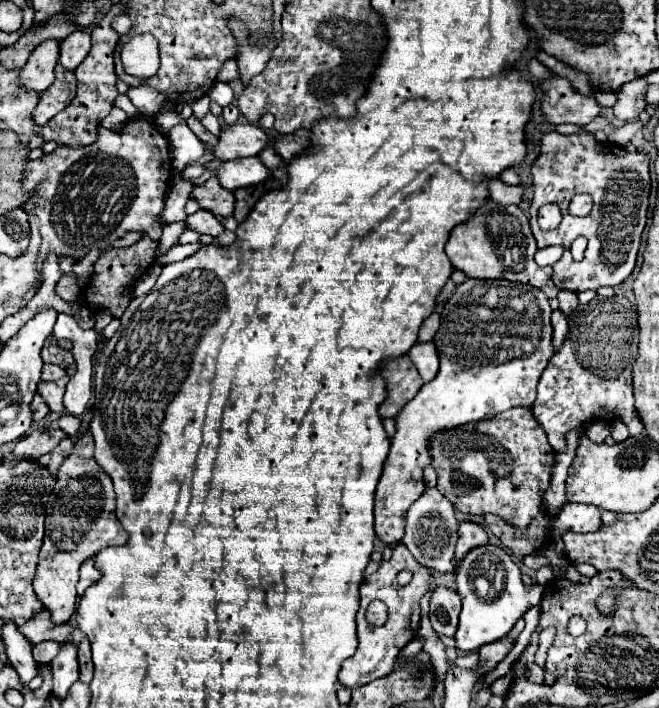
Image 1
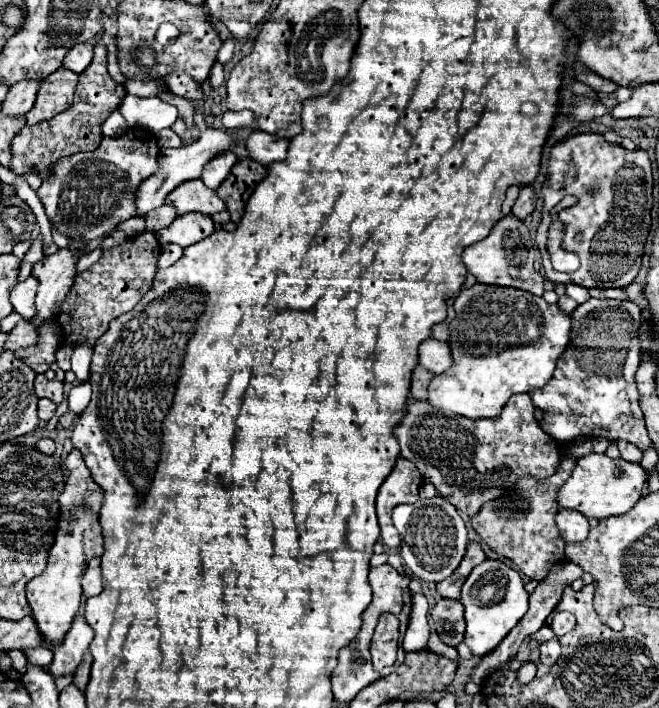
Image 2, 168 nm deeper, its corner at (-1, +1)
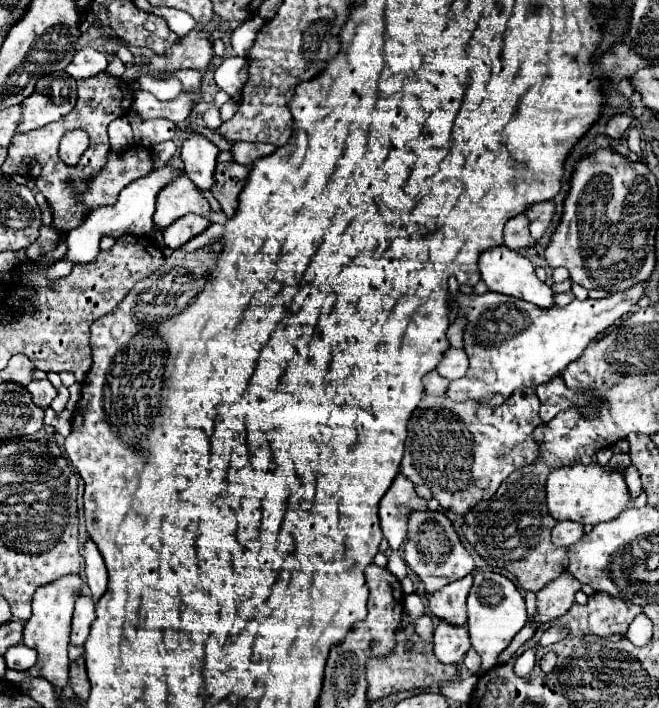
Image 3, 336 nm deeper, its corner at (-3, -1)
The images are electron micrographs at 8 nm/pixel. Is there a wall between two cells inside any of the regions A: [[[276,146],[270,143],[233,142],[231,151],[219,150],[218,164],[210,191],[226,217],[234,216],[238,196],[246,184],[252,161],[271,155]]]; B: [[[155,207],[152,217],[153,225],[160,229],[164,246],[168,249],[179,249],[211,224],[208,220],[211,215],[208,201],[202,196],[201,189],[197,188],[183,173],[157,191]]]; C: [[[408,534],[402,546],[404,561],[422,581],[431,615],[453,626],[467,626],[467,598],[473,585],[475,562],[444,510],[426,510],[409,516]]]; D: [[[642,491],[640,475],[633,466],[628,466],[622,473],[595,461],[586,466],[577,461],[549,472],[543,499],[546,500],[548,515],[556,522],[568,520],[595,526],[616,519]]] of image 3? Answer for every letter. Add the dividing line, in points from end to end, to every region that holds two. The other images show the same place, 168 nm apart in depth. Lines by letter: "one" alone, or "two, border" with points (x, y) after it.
A: two, border (229, 152), (233, 161), (249, 166)
B: two, border (207, 218), (200, 214), (187, 213), (177, 218), (161, 232)
C: two, border (472, 574), (470, 573), (457, 581), (449, 582), (437, 590), (426, 591)
D: two, border (623, 472), (623, 479), (631, 501)

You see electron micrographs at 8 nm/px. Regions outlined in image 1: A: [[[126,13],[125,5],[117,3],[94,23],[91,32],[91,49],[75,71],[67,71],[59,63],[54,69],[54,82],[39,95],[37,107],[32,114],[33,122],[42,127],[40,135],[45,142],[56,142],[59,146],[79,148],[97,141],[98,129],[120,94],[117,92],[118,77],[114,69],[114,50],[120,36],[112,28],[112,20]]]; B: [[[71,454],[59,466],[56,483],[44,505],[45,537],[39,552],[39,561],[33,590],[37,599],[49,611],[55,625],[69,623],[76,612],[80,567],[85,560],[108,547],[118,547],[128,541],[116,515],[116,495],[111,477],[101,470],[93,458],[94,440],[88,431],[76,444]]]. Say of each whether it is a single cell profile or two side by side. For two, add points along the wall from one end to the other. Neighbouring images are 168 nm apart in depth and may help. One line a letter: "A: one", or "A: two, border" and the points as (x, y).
A: two, border (74, 71), (74, 96), (61, 111), (56, 113), (42, 127)
B: one

